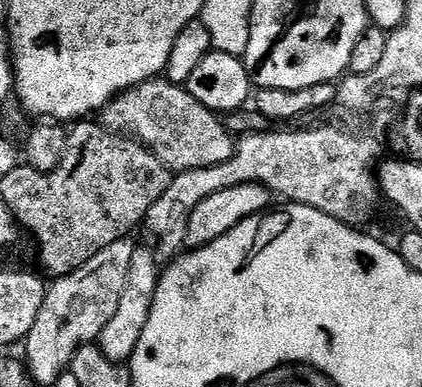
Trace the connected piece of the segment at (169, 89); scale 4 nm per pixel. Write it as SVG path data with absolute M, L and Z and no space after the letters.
M164 76L116 94L99 111L99 121L116 134L137 139L174 172L211 168L215 164L223 164L223 160L235 153L235 138L230 134L228 125L195 100L184 85L170 82Z

